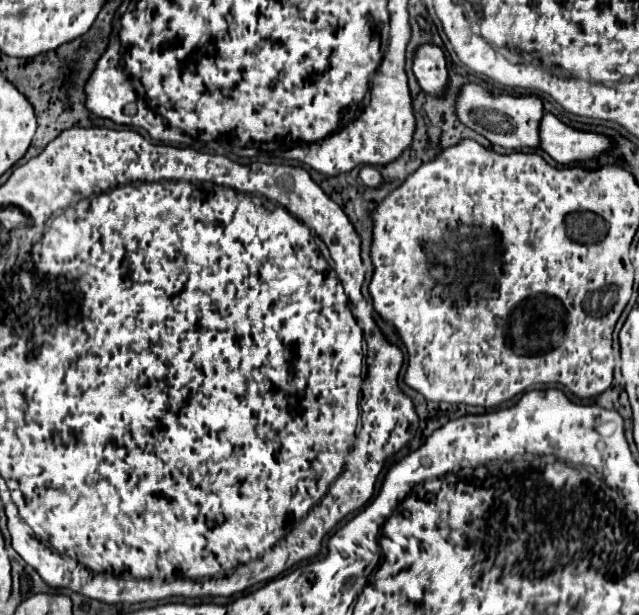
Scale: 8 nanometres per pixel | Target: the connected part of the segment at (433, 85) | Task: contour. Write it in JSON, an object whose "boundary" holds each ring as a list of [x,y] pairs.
{"boundary":[[[422,44],[414,52],[414,76],[418,84],[434,96],[444,94],[448,72],[446,72],[446,58],[442,48],[436,44]]]}

